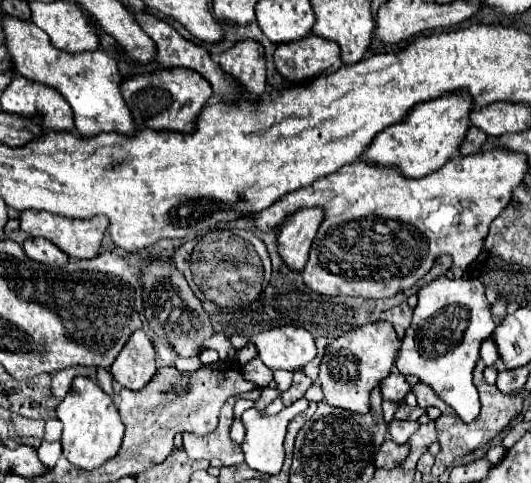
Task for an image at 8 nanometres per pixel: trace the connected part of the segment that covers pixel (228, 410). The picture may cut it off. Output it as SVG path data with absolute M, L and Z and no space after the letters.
M230 398L224 403L220 410L220 423L212 433L204 437L198 437L194 433L182 435L184 451L188 453L190 459L208 459L208 461L218 461L220 465L236 465L244 461L241 445L232 443L230 439L230 427L234 419L234 402Z

